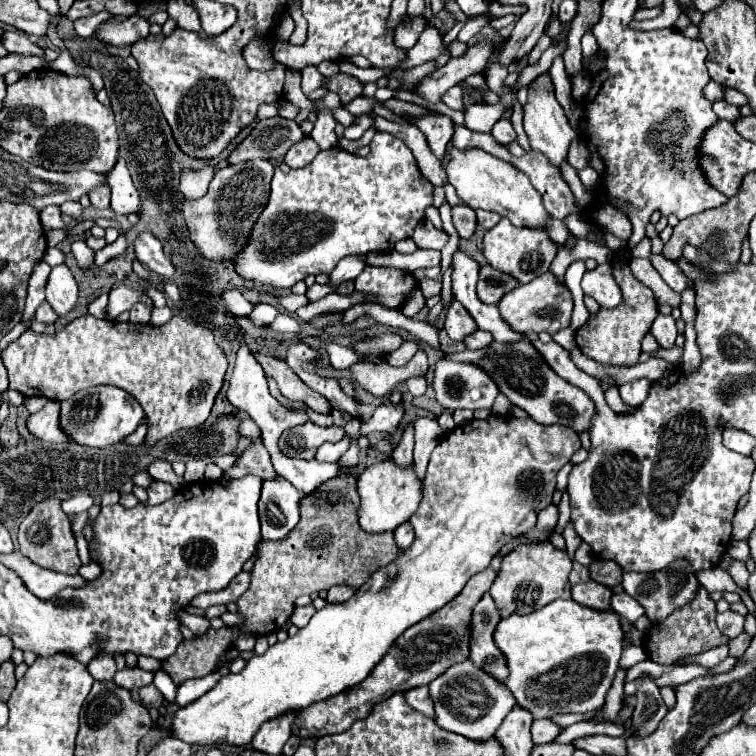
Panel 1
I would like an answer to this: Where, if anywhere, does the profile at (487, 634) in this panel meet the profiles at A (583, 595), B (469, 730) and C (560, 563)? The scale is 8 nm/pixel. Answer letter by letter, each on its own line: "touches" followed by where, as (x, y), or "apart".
A: apart
B: touches (486, 672)
C: touches (494, 604)

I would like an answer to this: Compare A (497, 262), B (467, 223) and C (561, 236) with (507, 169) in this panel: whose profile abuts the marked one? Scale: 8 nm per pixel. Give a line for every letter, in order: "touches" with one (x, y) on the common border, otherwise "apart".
A: touches (524, 228)
B: touches (469, 207)
C: touches (549, 225)

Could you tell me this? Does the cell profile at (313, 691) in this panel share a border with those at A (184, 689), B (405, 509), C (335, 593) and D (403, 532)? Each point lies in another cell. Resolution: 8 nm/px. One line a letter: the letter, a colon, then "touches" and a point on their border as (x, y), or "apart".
A: touches (203, 694)
B: touches (419, 500)
C: touches (343, 601)
D: touches (414, 535)

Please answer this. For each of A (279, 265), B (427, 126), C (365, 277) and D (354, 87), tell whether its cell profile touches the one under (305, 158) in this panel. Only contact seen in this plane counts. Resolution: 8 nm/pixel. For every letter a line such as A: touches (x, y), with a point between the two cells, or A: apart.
A: touches (308, 163)
B: apart
C: apart
D: apart

